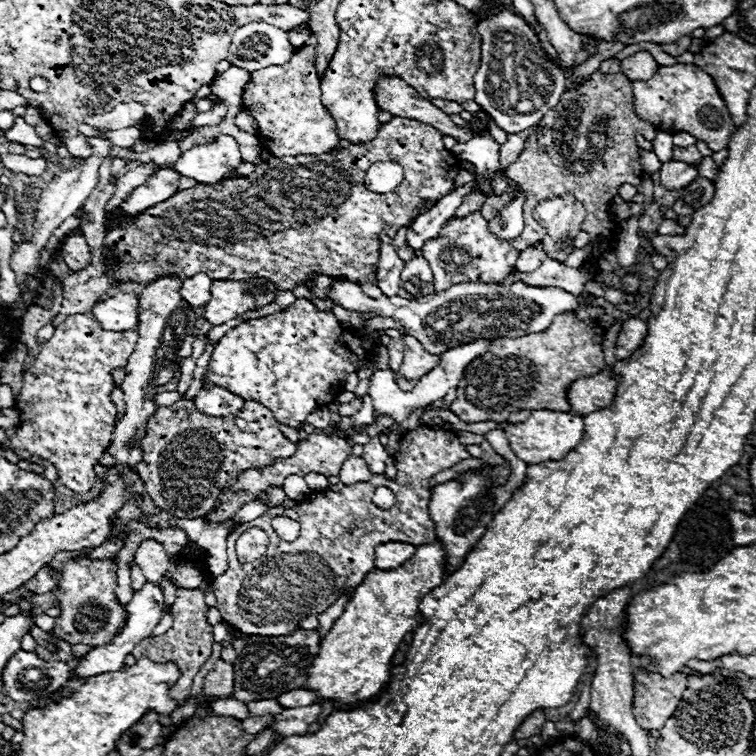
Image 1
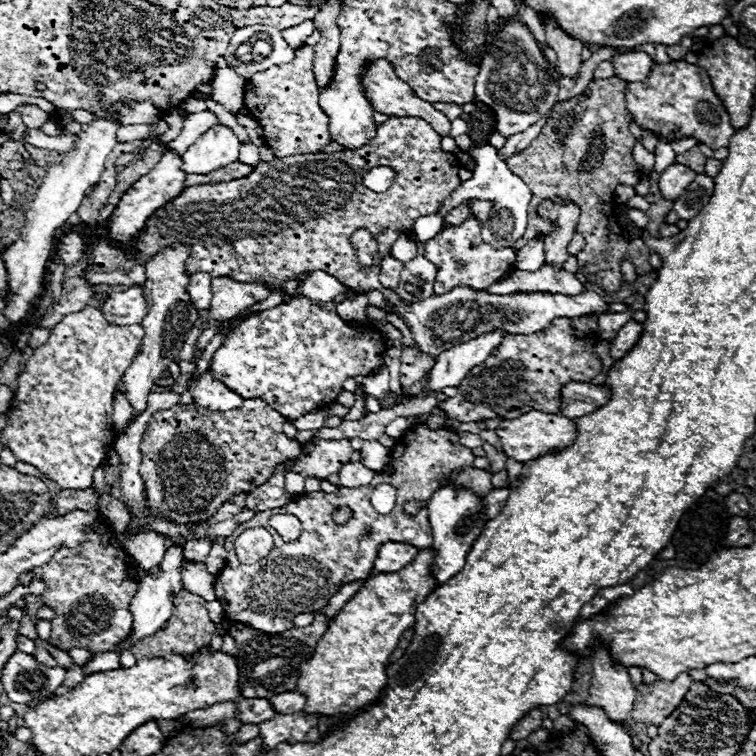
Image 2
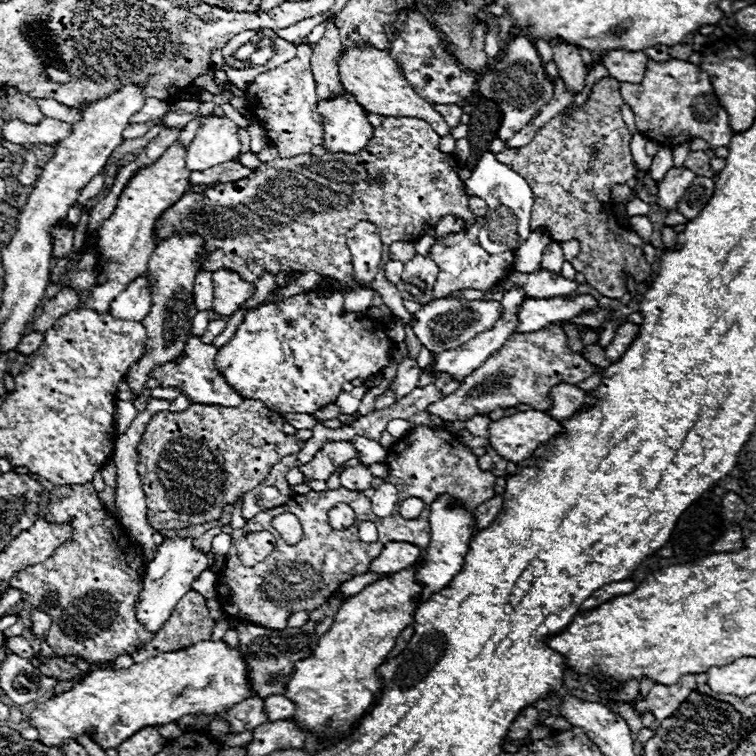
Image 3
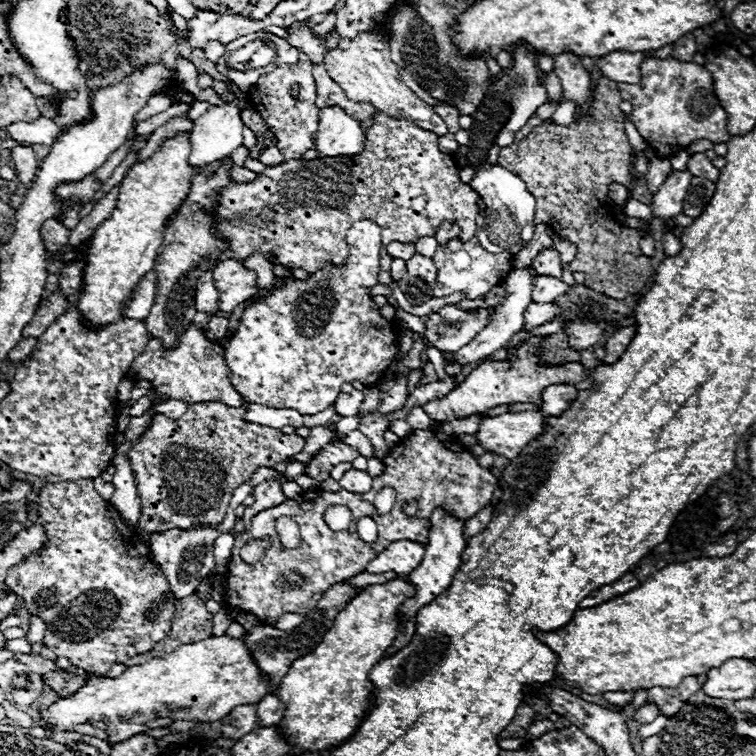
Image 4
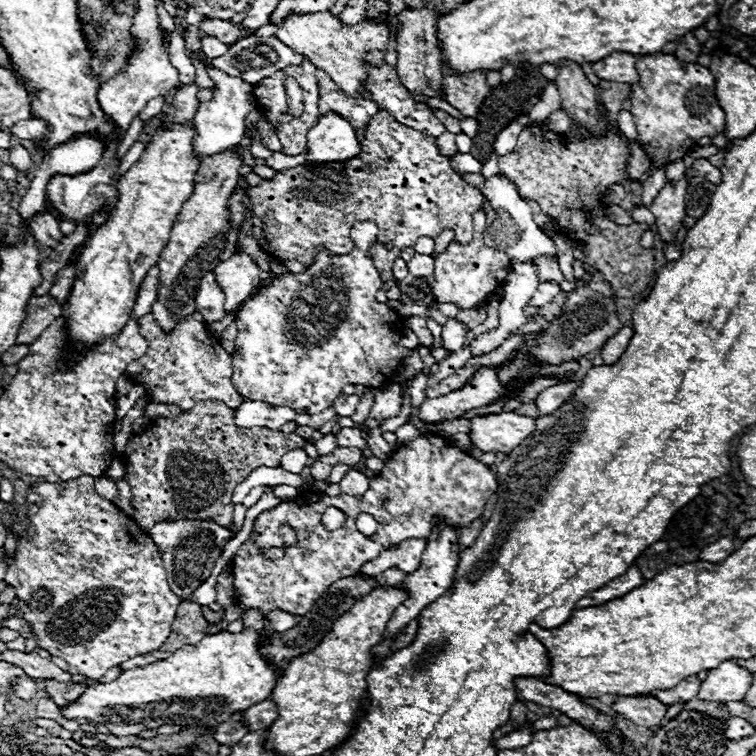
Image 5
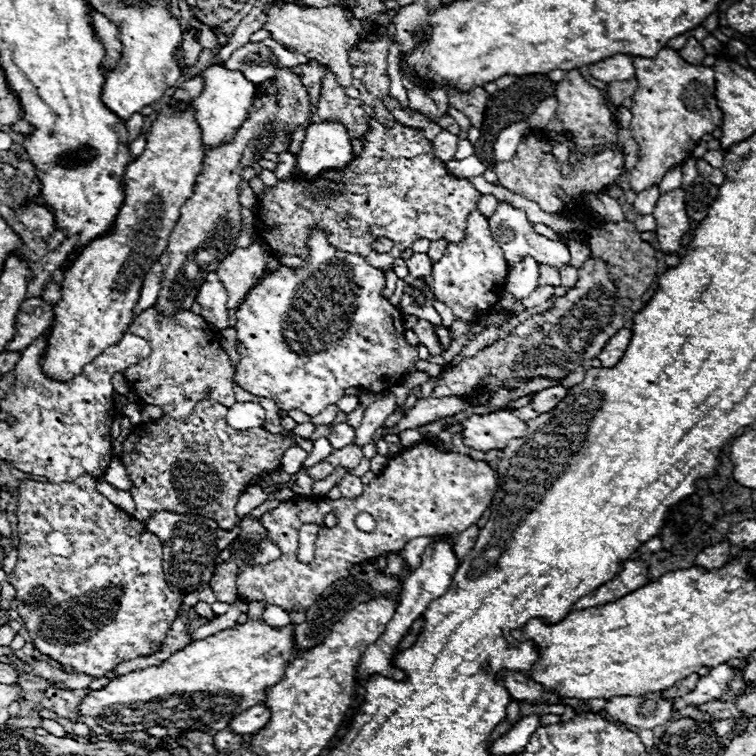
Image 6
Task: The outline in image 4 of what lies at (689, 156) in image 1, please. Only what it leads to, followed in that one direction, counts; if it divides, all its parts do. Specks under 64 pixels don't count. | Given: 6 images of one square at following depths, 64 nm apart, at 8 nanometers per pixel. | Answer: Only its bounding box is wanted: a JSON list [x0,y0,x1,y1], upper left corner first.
[688,154,720,182]

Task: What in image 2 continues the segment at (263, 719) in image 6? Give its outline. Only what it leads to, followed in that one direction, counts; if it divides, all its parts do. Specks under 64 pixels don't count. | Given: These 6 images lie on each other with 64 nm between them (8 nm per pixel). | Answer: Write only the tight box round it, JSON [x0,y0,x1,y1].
[270,692,304,714]

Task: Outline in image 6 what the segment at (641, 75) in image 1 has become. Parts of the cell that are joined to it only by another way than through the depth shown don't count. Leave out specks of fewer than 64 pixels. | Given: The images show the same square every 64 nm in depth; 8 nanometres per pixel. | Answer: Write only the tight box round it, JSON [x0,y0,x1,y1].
[588,54,634,82]

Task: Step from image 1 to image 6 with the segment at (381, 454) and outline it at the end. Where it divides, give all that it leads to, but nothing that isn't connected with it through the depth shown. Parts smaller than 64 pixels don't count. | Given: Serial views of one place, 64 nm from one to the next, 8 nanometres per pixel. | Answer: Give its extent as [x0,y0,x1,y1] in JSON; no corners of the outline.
[326,422,354,448]

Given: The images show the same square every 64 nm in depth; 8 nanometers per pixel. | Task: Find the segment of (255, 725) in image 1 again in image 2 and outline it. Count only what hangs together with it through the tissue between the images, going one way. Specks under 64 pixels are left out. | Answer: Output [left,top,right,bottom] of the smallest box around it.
[232,726,258,744]

